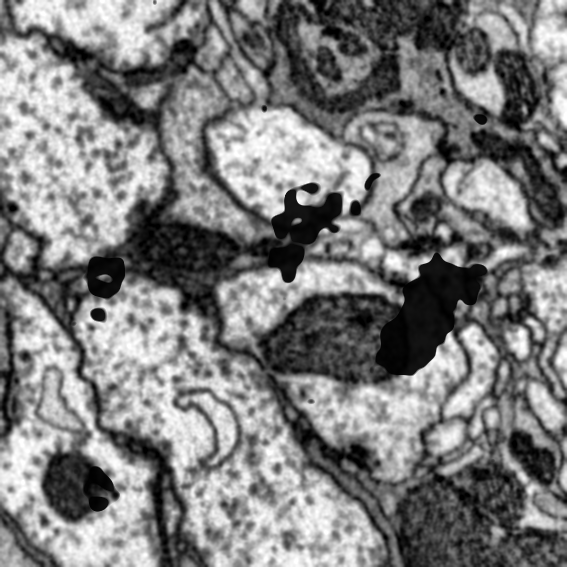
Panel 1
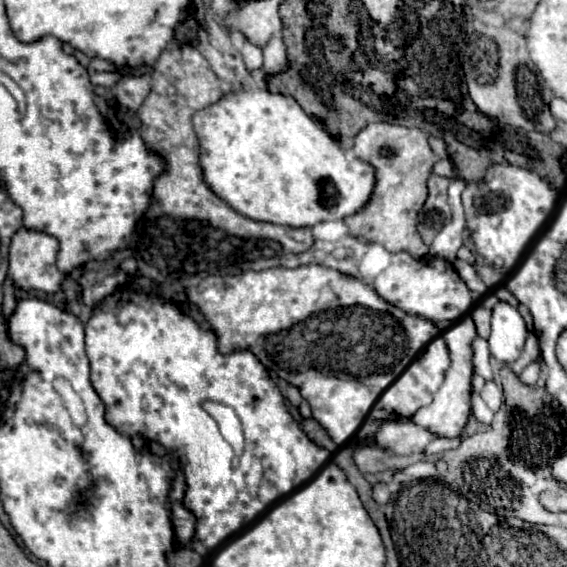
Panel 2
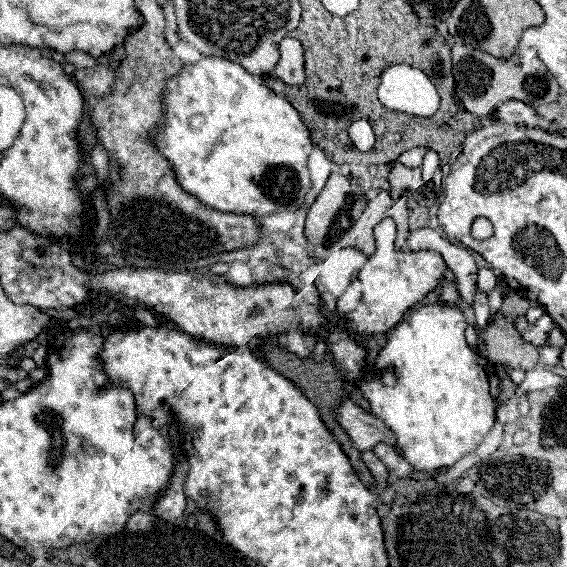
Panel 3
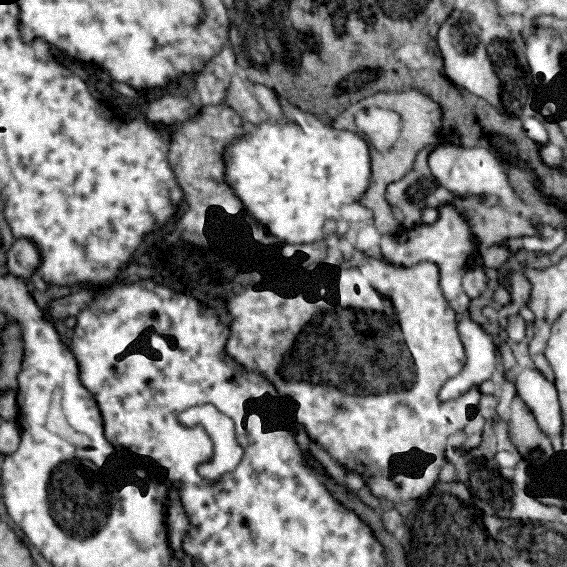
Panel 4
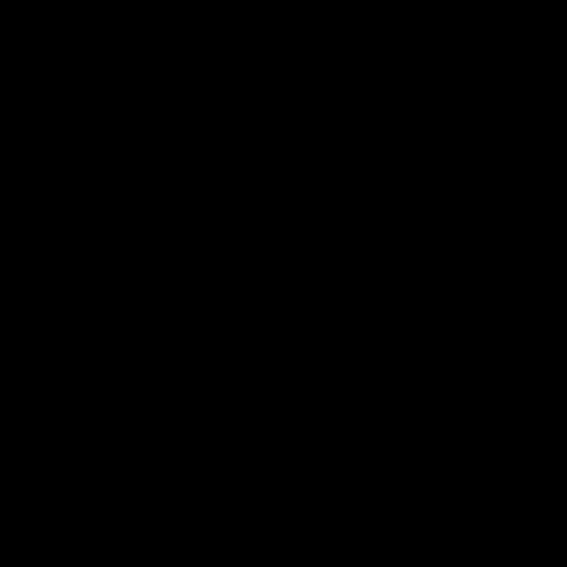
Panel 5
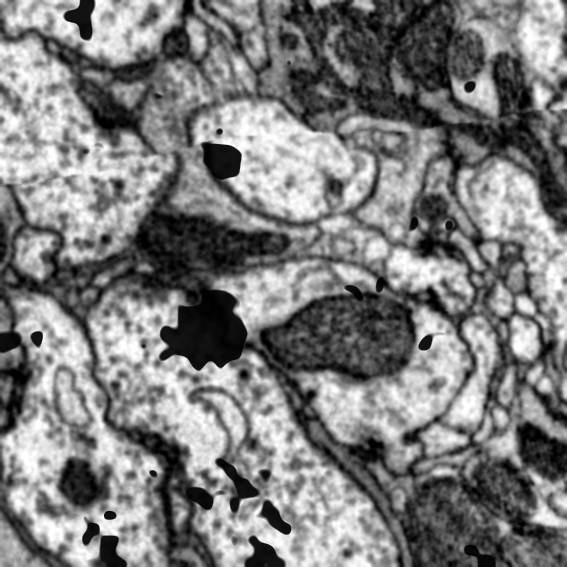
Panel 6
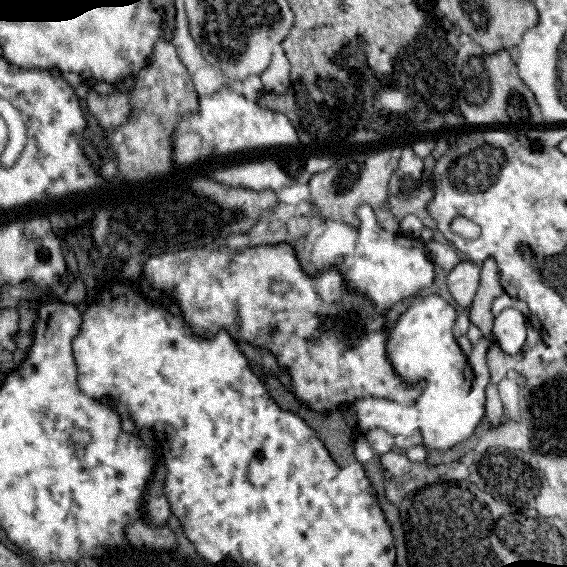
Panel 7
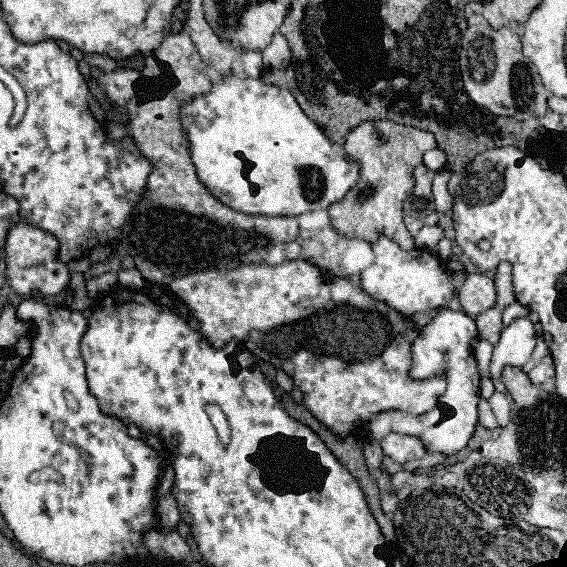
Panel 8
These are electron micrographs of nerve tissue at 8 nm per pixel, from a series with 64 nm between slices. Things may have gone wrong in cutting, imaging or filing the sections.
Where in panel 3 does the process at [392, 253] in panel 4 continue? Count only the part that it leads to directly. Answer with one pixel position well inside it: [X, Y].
[393, 281]

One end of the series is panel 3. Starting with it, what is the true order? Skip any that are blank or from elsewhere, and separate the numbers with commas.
3, 7, 8, 2, 6, 1, 4

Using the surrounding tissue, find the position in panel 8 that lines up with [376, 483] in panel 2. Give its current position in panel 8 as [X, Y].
[385, 491]

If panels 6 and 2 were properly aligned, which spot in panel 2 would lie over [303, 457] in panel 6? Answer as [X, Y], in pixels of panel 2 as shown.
[305, 468]

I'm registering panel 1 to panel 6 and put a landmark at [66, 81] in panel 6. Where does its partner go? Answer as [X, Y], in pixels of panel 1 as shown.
[75, 80]

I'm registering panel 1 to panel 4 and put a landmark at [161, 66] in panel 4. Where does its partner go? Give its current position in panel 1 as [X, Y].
[154, 54]

